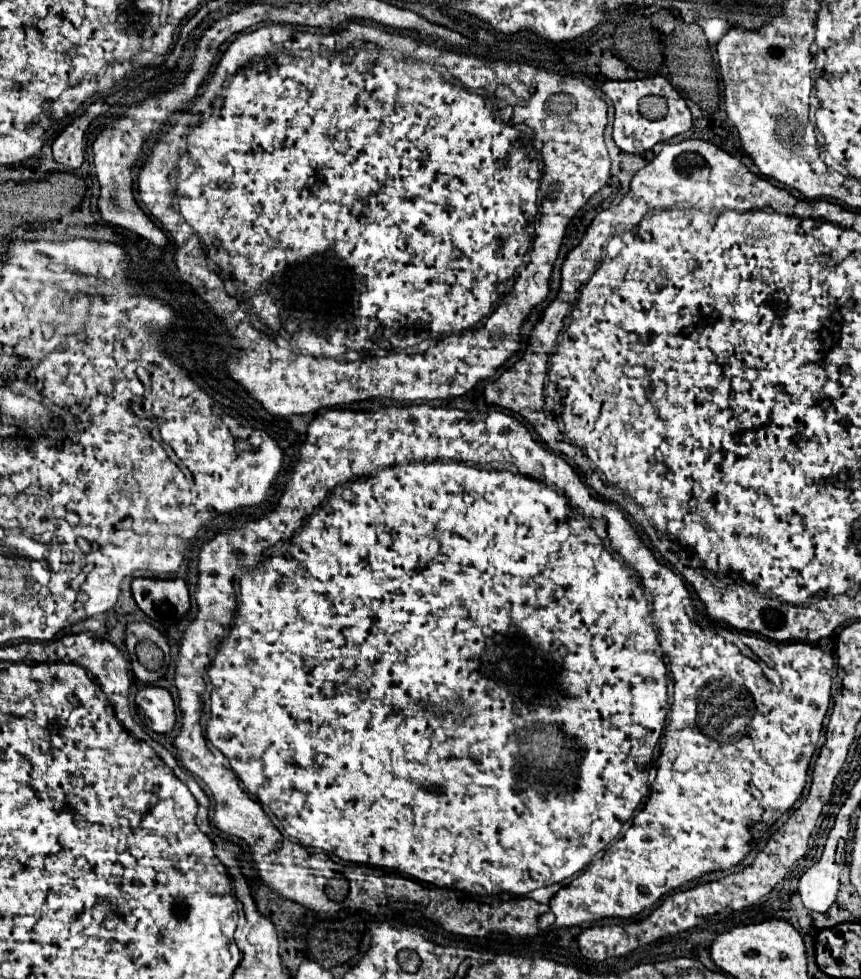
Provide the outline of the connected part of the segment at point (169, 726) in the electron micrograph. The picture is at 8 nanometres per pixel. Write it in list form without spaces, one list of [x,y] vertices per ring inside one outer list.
[[[147,686],[137,692],[135,702],[145,716],[145,726],[151,728],[153,732],[167,734],[173,730],[177,712],[175,712],[175,702],[171,694],[165,688],[159,686]]]

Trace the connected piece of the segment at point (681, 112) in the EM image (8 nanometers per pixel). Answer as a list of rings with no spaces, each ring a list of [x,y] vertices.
[[[663,76],[634,80],[607,80],[601,84],[601,92],[609,96],[615,106],[613,140],[623,152],[643,154],[651,150],[657,142],[669,140],[691,128],[691,110],[687,108],[683,96],[669,84]]]

